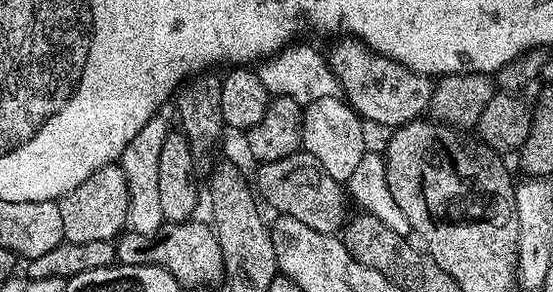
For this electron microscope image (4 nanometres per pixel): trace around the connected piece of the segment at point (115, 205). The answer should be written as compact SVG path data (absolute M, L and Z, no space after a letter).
M119 164L98 168L78 188L74 188L58 202L62 212L64 241L86 244L90 240L112 242L124 233L128 225L128 189L126 176Z

